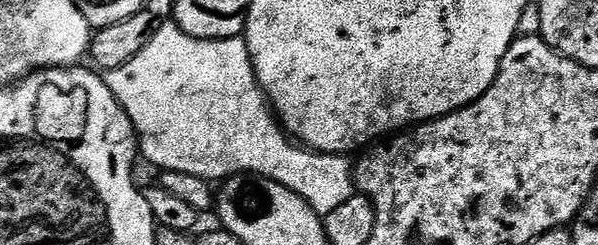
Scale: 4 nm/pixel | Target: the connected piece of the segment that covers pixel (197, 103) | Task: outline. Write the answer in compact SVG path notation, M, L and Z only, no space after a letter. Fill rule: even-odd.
M168 23L159 28L157 35L153 35L153 39L149 39L149 43L145 43L145 47L141 51L137 51L137 55L133 55L133 59L129 59L129 63L125 63L125 67L106 70L105 80L109 91L113 91L113 95L121 103L121 107L133 123L137 138L137 149L142 160L144 157L149 164L156 165L156 170L197 175L202 181L212 183L222 183L228 177L236 175L264 177L270 181L281 183L281 187L289 187L289 191L293 191L301 199L305 199L305 203L309 203L309 207L313 207L313 211L322 218L327 217L329 211L341 207L341 203L345 203L345 199L356 196L355 170L352 162L346 156L334 153L316 153L306 147L300 147L281 128L267 98L263 96L263 88L259 86L259 80L255 77L255 68L247 50L246 40L242 36L221 39L220 41L206 41L205 39L191 37L185 31L181 31L178 25Z

